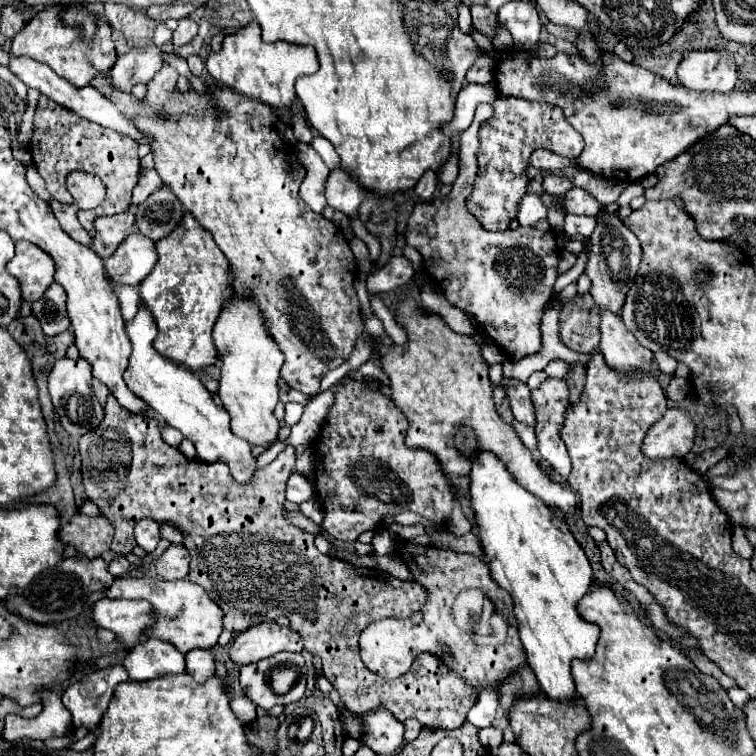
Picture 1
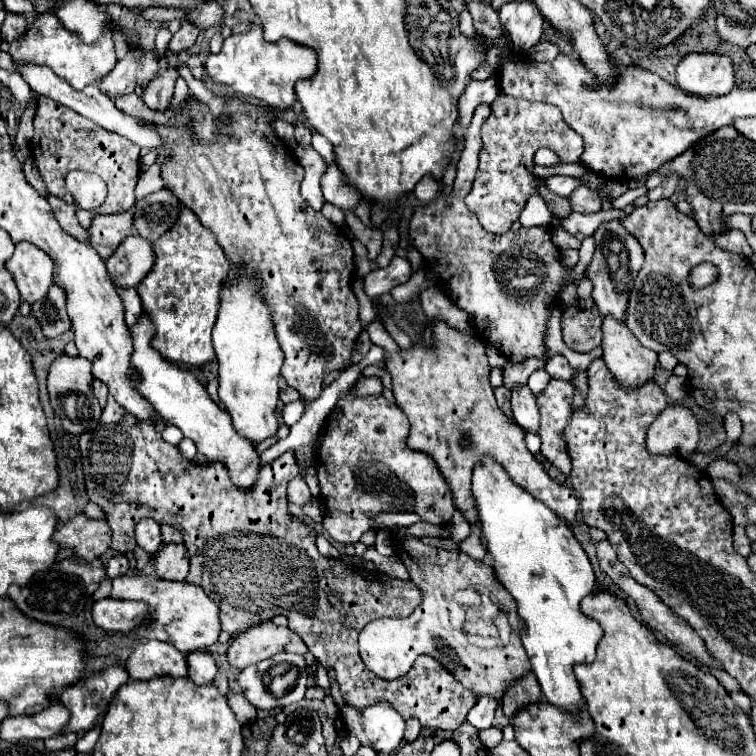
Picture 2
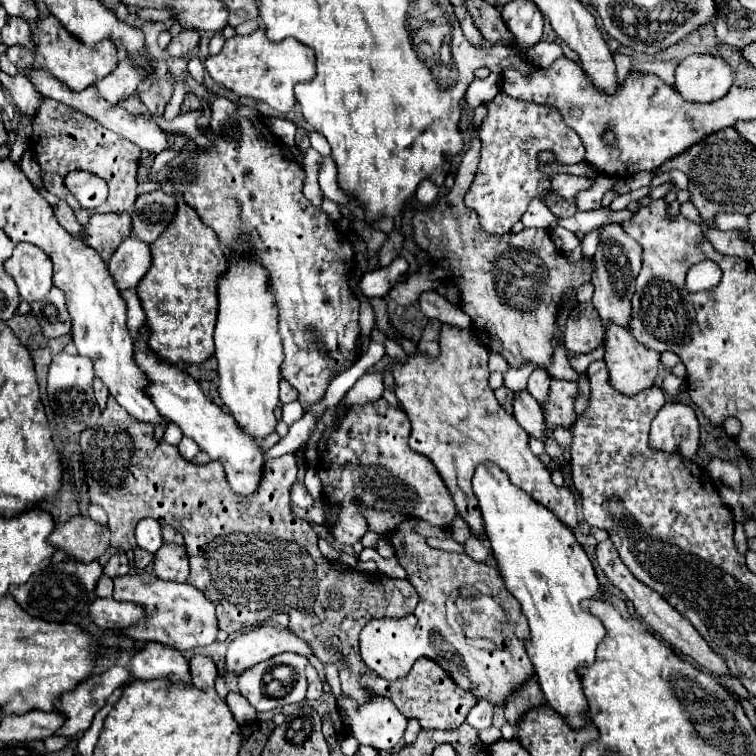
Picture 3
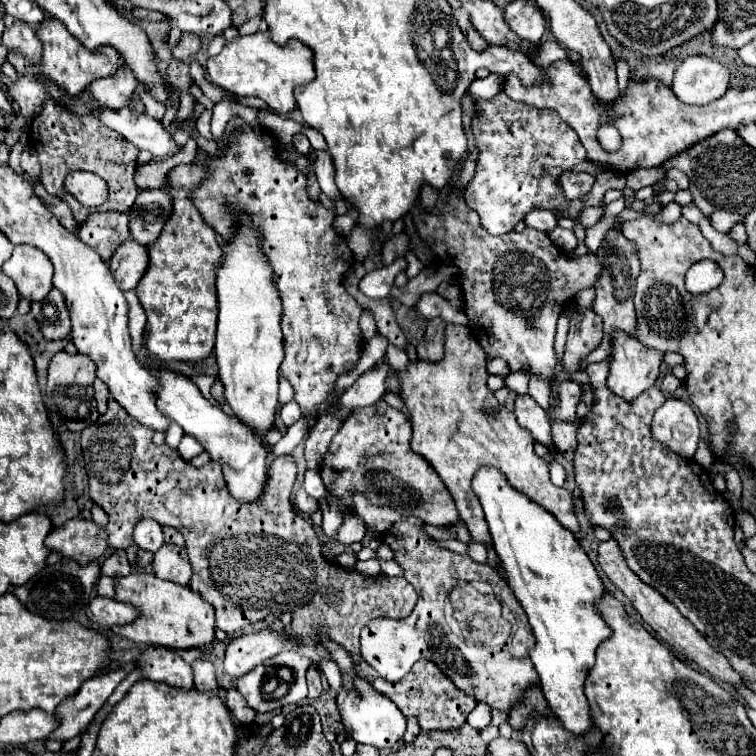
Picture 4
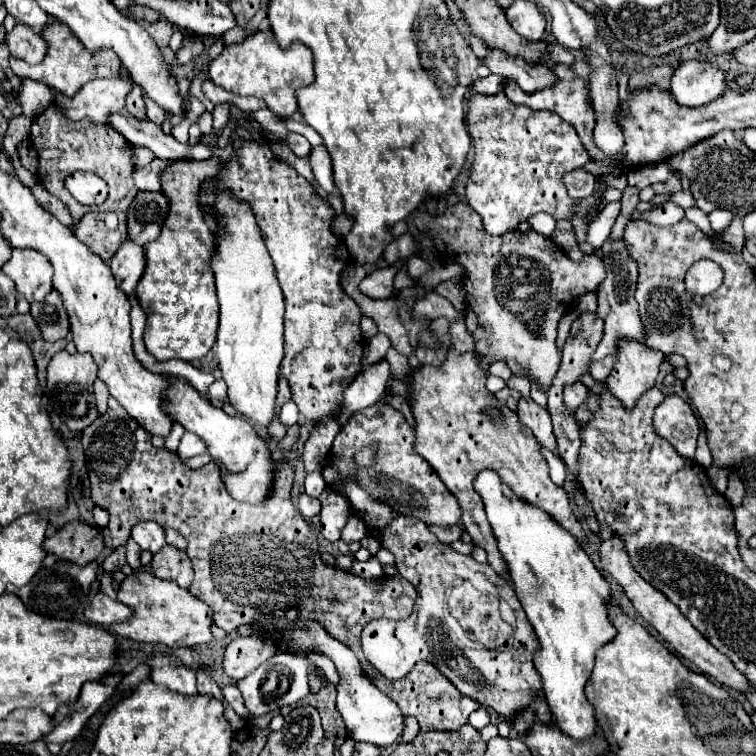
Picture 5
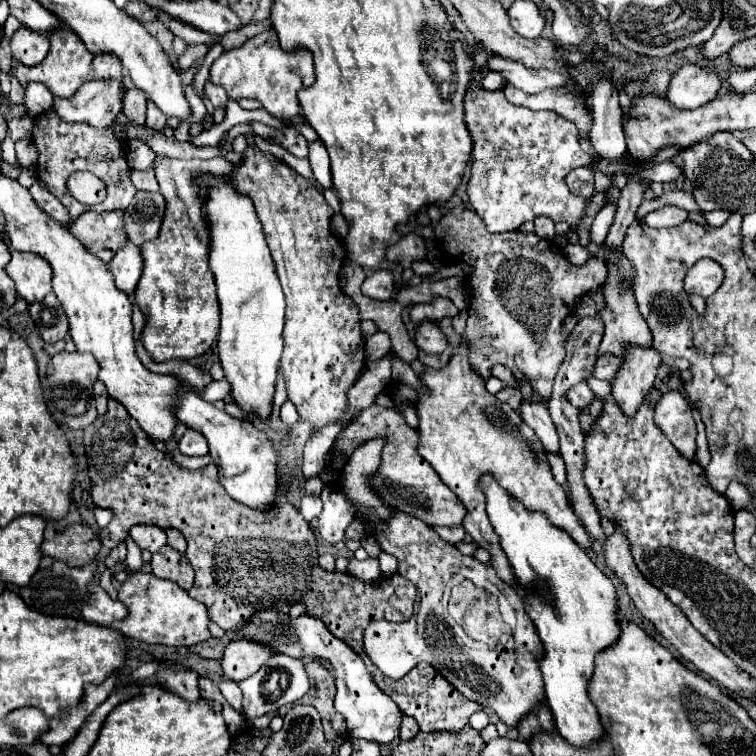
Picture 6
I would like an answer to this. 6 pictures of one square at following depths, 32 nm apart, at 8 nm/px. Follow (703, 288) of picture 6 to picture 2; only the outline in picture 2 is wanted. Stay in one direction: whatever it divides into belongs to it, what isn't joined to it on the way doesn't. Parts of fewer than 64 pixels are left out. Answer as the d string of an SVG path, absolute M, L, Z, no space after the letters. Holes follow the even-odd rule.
M700 264L698 268L692 270L690 274L690 284L694 288L704 288L704 286L710 286L714 280L716 280L716 268L712 264Z

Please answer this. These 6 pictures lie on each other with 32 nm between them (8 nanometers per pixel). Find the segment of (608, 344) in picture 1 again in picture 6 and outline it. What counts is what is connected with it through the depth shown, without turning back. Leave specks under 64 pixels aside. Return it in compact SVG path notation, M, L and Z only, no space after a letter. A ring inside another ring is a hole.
M628 346L620 356L620 362L616 378L610 380L612 396L620 404L622 412L632 416L648 390L654 386L662 354L654 348Z

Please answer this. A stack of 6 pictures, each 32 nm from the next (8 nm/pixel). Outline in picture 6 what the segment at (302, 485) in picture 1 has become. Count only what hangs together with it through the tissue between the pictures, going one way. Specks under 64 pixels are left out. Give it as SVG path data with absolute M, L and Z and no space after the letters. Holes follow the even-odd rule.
M304 496L300 500L300 512L302 516L310 522L312 518L318 518L320 512L322 512L322 500L320 498L314 498L314 496Z

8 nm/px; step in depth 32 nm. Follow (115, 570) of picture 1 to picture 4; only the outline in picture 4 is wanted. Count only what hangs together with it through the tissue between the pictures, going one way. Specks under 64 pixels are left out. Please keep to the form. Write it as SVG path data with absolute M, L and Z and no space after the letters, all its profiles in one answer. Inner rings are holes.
M116 550L110 558L106 558L106 562L102 564L102 574L104 576L126 576L126 574L130 574L130 570L132 570L132 566L130 566L130 562L128 562L128 558L126 558L126 552L124 550Z

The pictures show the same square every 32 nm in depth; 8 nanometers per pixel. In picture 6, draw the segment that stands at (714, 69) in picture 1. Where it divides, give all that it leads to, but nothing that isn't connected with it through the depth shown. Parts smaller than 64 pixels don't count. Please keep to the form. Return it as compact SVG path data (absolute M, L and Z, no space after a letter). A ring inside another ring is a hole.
M684 64L670 80L666 98L682 110L692 110L714 100L722 90L720 74L696 64Z

